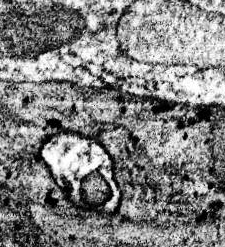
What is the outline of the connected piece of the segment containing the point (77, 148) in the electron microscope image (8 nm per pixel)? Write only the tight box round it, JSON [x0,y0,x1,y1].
[41,132,121,214]

